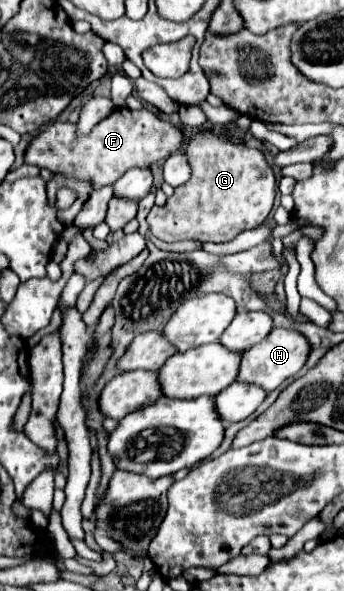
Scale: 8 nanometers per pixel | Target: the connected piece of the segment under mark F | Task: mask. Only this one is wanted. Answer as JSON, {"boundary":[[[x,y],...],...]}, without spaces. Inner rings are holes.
{"boundary":[[[117,107],[111,115],[101,119],[89,135],[75,135],[75,123],[51,121],[45,123],[31,139],[25,149],[25,163],[47,167],[53,173],[67,173],[69,177],[91,179],[93,187],[103,187],[115,183],[131,167],[147,167],[155,161],[167,159],[171,153],[183,147],[183,133],[173,127],[167,119],[147,111],[147,109],[127,109]],[[45,129],[59,129],[45,139]]]}

